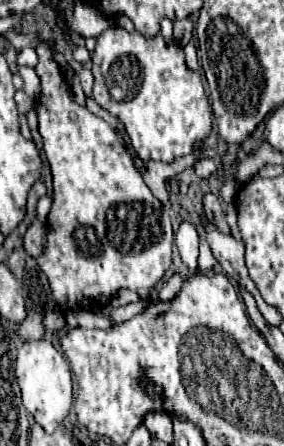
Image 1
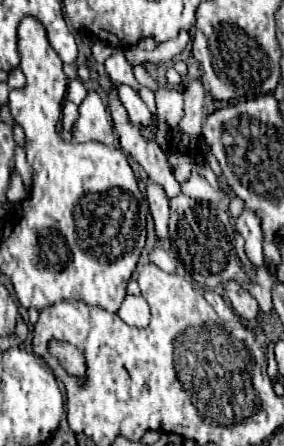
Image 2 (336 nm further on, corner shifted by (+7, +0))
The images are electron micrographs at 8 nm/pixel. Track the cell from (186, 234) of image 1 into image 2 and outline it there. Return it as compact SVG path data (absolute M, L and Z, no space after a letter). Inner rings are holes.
M112 90L110 96L110 112L112 112L112 120L114 120L114 130L120 138L120 146L124 152L130 152L132 158L146 170L148 178L152 182L158 182L164 186L168 198L176 198L176 194L180 194L180 182L174 178L172 168L164 156L164 152L156 146L154 140L146 140L140 130L136 130L130 120L128 114L122 106L122 102L118 100L118 92Z

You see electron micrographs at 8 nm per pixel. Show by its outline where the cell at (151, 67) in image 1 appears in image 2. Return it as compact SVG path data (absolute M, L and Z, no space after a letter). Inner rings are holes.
M88 92L84 102L80 104L80 116L72 130L74 142L102 142L112 146L114 130L112 130L112 116L108 114L108 106L96 92Z

